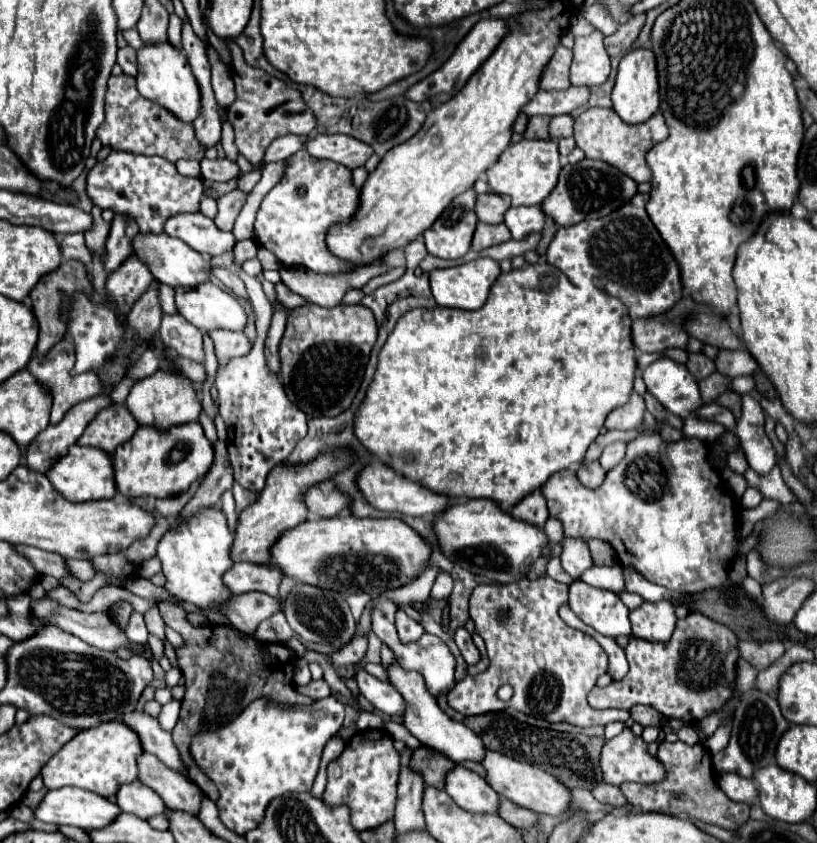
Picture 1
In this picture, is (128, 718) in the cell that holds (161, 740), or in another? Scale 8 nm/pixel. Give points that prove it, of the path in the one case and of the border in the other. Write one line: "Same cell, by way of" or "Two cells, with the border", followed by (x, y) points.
Same cell, by way of (159, 736)

